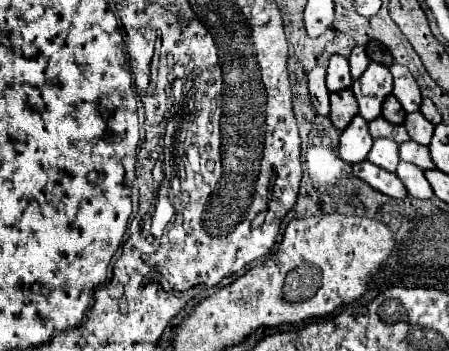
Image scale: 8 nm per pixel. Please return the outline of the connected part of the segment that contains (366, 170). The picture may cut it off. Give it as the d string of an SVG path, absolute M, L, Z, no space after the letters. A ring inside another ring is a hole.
M362 160L362 162L354 164L352 168L354 168L354 174L356 174L360 180L368 182L374 190L378 190L378 192L382 192L382 194L386 194L386 196L404 198L404 196L408 194L406 188L404 188L404 184L400 182L400 178L398 178L394 172L386 172L386 170L378 168L378 166L374 166L374 164L368 162L368 160Z

